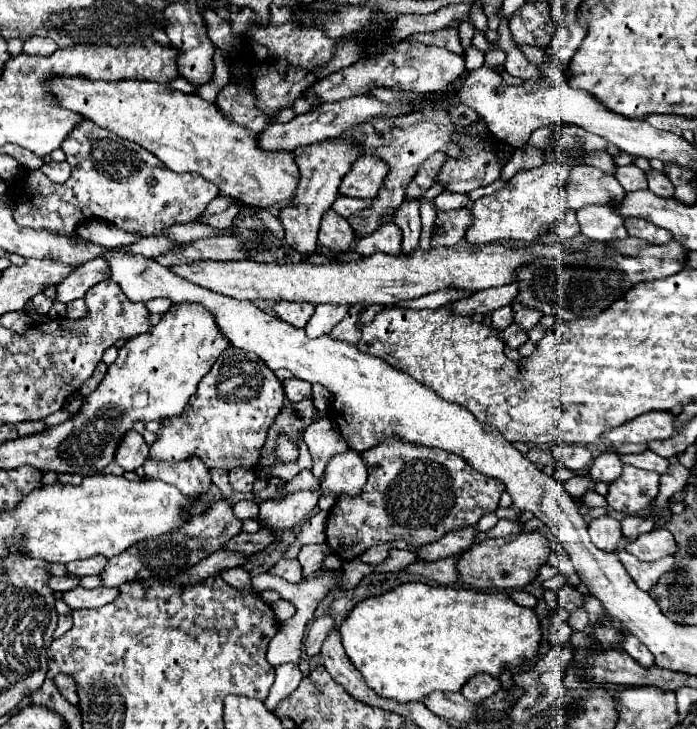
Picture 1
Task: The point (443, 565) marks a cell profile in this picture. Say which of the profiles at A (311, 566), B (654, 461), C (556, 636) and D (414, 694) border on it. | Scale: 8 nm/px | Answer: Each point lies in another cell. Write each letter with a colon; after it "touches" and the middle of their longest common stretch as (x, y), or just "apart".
A: apart
B: apart
C: apart
D: touches (442, 584)

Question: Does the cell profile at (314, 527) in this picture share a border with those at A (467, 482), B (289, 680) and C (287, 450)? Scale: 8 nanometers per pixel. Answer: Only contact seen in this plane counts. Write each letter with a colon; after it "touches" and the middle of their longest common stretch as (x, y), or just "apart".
A: touches (325, 527)
B: apart
C: apart

